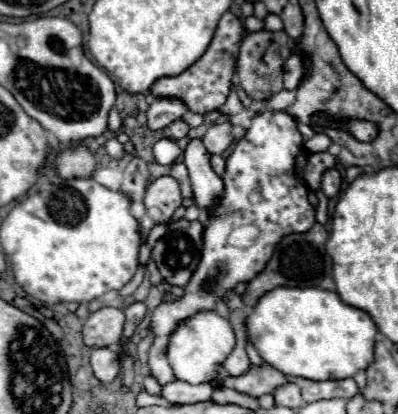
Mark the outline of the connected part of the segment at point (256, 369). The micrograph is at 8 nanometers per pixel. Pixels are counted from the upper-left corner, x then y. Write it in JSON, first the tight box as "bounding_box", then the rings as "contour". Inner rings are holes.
{"bounding_box":[220,362,288,398],"contour":[[[262,362],[262,366],[250,366],[244,374],[240,376],[226,376],[220,386],[232,388],[240,394],[248,394],[254,398],[260,398],[264,394],[274,394],[276,388],[288,384],[288,376],[282,374],[280,370],[272,368],[270,364]]]}

